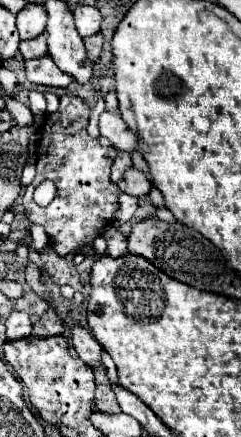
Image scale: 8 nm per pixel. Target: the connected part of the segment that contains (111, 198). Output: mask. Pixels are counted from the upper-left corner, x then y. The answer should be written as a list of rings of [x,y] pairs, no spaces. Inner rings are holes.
[[[74,95],[60,97],[60,107],[56,113],[48,113],[38,135],[36,149],[36,177],[24,189],[24,211],[32,223],[38,223],[48,233],[54,251],[58,255],[68,255],[70,251],[80,251],[84,257],[94,257],[90,247],[96,237],[114,221],[118,205],[118,195],[122,193],[116,183],[110,181],[110,167],[116,159],[114,147],[102,147],[94,137],[86,133],[88,127],[88,105],[84,99]],[[42,181],[54,181],[56,197],[48,207],[36,205],[32,193]]]

